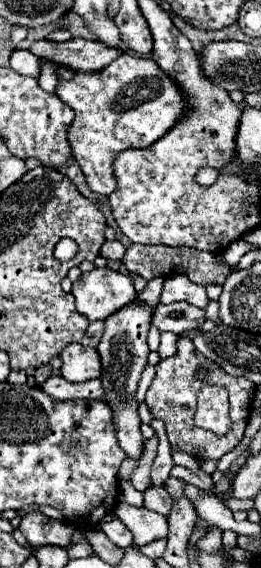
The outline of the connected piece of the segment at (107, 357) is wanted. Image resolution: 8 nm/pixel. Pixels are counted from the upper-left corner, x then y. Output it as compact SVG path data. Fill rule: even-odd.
M137 300L131 302L131 306L123 306L119 314L111 314L111 318L105 318L105 332L97 346L97 352L103 364L101 382L105 388L105 402L113 410L113 422L117 428L119 446L127 452L129 458L141 458L141 448L143 448L143 436L139 430L141 420L139 420L137 402L133 400L133 396L135 396L141 372L147 366L147 356L149 356L147 332L151 328L151 314L153 314L153 308L147 304L139 304Z

